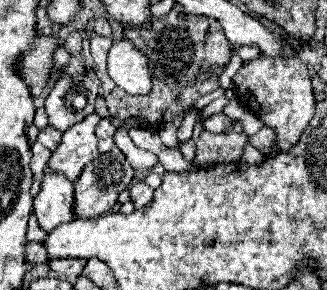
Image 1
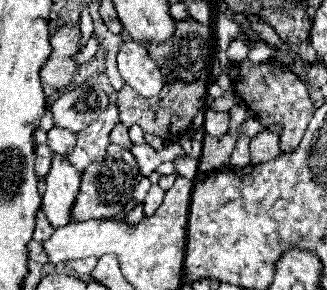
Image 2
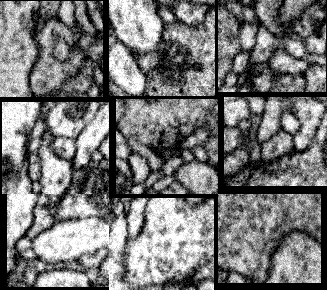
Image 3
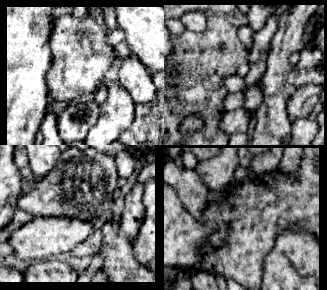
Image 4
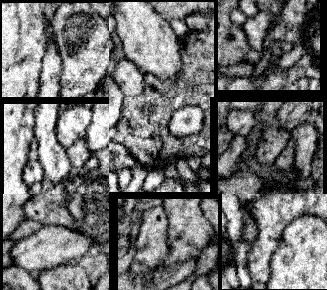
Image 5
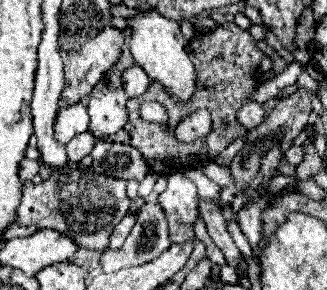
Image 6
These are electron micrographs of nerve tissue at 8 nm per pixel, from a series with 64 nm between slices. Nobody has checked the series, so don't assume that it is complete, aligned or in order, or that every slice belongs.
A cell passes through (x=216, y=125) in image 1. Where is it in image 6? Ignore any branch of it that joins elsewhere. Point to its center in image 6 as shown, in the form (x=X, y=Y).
(x=251, y=116)

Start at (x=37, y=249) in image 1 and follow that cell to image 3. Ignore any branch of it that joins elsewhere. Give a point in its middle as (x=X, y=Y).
(x=24, y=247)

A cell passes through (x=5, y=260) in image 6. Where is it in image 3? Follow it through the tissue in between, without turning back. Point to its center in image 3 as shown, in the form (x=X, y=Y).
(x=67, y=241)

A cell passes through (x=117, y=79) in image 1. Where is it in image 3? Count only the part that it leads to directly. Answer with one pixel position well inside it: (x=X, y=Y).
(x=123, y=67)

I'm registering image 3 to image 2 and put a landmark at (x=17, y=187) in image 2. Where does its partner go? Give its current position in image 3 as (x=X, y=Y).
(x=13, y=192)

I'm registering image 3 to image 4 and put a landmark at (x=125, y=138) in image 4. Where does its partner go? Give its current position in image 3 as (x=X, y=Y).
(x=125, y=132)

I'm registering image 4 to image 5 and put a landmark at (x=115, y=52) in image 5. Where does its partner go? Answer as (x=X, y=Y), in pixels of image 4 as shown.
(x=126, y=57)

